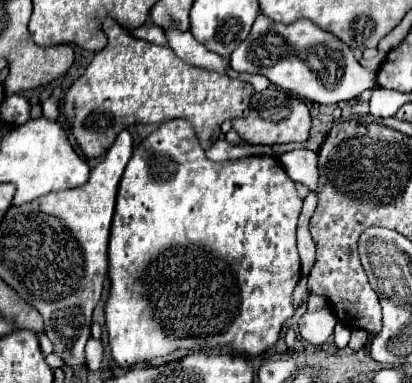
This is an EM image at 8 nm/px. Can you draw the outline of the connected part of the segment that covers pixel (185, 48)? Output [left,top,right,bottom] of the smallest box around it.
[165,28,225,74]

